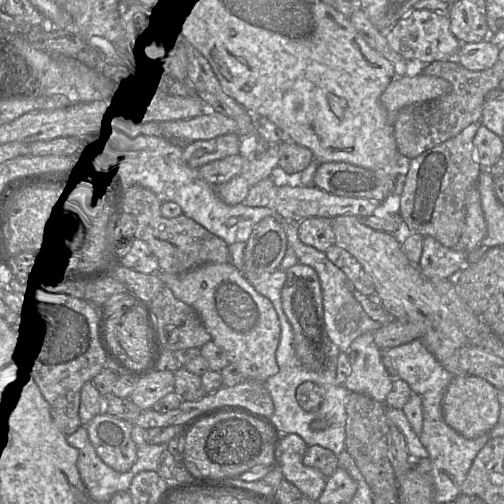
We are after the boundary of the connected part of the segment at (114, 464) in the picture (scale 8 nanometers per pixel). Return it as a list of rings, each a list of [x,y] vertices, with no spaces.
[[[100,414],[86,427],[91,444],[106,465],[118,472],[132,468],[138,451],[131,438],[134,425],[109,414]]]

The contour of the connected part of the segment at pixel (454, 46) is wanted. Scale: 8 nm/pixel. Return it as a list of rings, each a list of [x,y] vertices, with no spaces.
[[[411,10],[385,35],[390,47],[406,61],[417,59],[429,64],[434,61],[457,60],[457,54],[461,48],[460,40],[450,29],[450,19],[447,13]]]

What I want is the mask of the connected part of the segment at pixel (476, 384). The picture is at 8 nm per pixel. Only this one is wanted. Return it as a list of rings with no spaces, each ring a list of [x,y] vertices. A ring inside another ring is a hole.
[[[454,376],[441,402],[445,423],[467,439],[473,439],[489,432],[498,423],[500,406],[497,394],[498,389],[480,377]]]

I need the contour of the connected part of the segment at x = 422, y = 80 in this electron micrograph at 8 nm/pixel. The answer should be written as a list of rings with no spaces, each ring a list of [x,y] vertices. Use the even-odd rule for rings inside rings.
[[[418,74],[417,76],[395,77],[380,96],[382,106],[394,126],[397,113],[410,105],[429,102],[448,94],[452,89],[450,82],[436,76]]]

